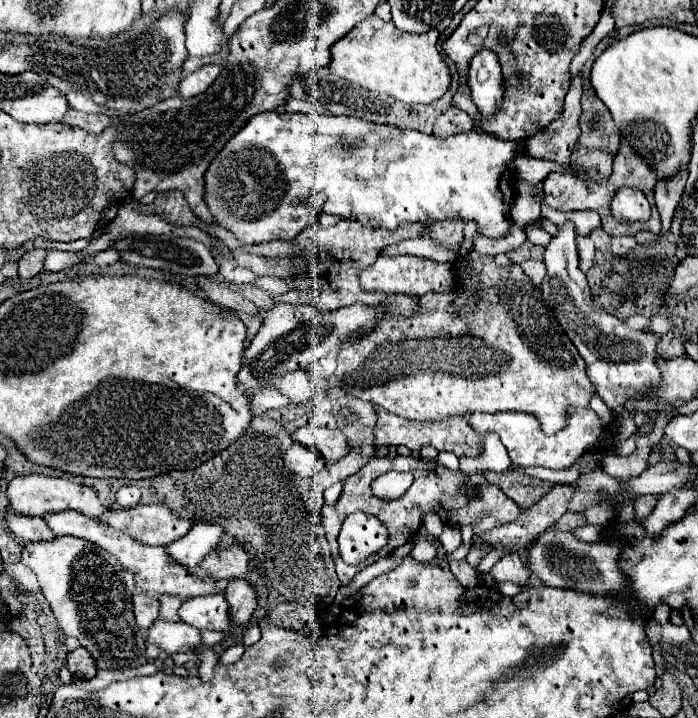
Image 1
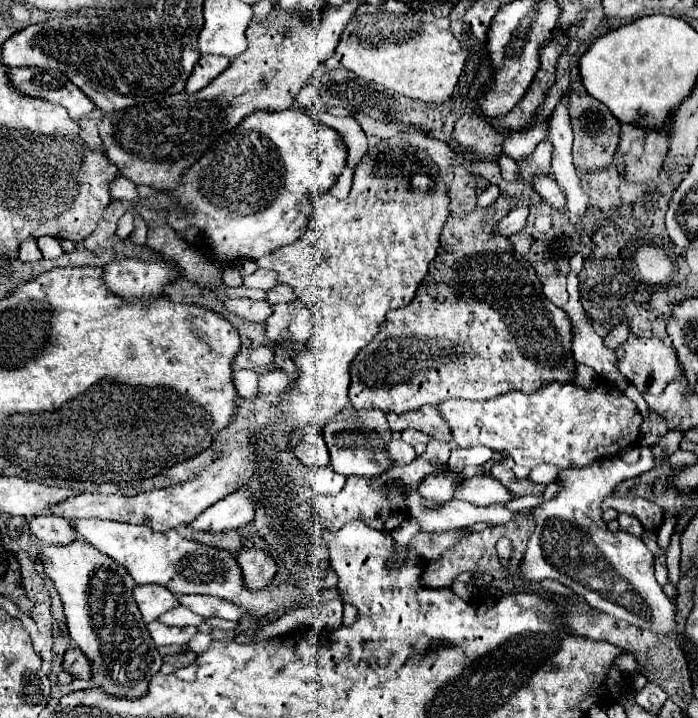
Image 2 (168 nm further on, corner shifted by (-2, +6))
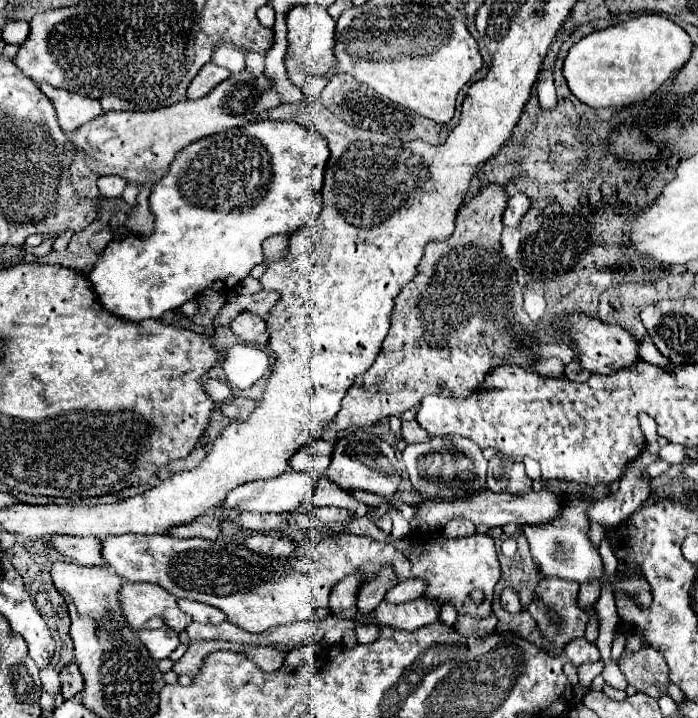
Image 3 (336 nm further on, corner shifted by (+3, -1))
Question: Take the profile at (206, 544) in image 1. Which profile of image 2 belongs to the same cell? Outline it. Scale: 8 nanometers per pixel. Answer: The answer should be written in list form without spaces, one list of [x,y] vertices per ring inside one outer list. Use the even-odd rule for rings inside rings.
[[[236,491],[200,513],[200,517],[188,525],[188,531],[190,527],[194,531],[226,531],[244,527],[254,519],[256,505],[254,491]]]

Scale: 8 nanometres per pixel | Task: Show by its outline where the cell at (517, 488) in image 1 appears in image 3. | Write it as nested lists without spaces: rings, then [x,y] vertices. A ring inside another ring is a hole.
[[[495,456],[489,460],[487,472],[487,488],[493,492],[509,492],[509,494],[525,494],[531,490],[531,480],[525,474],[521,462],[513,468],[503,468],[501,460]]]

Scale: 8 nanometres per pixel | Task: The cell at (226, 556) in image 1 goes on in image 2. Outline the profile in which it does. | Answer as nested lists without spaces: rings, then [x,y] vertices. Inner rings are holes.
[[[230,529],[230,531],[222,531],[222,533],[192,533],[192,539],[212,545],[212,547],[220,547],[220,549],[228,549],[232,553],[238,553],[238,549],[242,547],[240,543],[240,535]]]

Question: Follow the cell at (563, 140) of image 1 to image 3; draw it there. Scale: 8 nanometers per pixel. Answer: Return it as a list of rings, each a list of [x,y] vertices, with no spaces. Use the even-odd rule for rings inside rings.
[[[487,184],[481,192],[465,206],[459,208],[455,220],[455,232],[443,242],[429,242],[425,256],[419,264],[419,274],[405,286],[397,300],[391,316],[391,330],[383,340],[381,352],[375,364],[355,378],[347,396],[341,402],[341,412],[331,424],[333,430],[347,426],[371,426],[389,416],[403,416],[407,410],[419,408],[423,396],[437,394],[449,398],[467,398],[481,390],[485,378],[493,368],[503,364],[519,364],[523,352],[537,346],[537,324],[523,310],[521,286],[515,280],[515,272],[507,266],[507,258],[501,252],[501,216],[509,202],[507,188],[503,184]]]

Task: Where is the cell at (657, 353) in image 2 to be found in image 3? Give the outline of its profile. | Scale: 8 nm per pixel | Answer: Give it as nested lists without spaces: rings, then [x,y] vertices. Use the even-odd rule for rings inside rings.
[[[571,316],[567,320],[561,320],[559,326],[563,328],[571,328],[571,340],[573,340],[573,348],[577,352],[577,356],[581,358],[581,366],[587,368],[589,372],[597,372],[597,374],[611,374],[613,370],[623,370],[623,368],[633,368],[641,362],[641,356],[637,352],[637,340],[625,332],[623,328],[617,328],[615,324],[603,324],[597,318],[589,318],[589,316]]]

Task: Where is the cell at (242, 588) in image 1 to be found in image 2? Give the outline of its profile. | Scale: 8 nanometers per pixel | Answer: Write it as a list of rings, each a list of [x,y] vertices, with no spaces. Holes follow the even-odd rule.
[[[242,547],[238,551],[238,563],[242,567],[242,575],[248,589],[262,589],[264,585],[272,583],[276,575],[276,561],[258,547]]]

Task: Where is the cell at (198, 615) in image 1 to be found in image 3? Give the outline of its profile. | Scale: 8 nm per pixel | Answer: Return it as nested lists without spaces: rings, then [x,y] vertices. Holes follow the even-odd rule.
[[[177,600],[179,608],[189,614],[195,622],[209,622],[209,624],[221,624],[227,620],[227,616],[223,612],[219,612],[217,608],[203,604],[203,602],[193,602],[193,600]]]

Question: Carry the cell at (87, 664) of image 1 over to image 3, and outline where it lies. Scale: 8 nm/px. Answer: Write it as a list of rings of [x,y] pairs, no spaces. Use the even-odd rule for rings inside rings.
[[[67,664],[59,672],[59,680],[61,680],[61,694],[65,700],[73,698],[75,694],[79,694],[83,690],[83,676],[81,676],[77,664]]]

